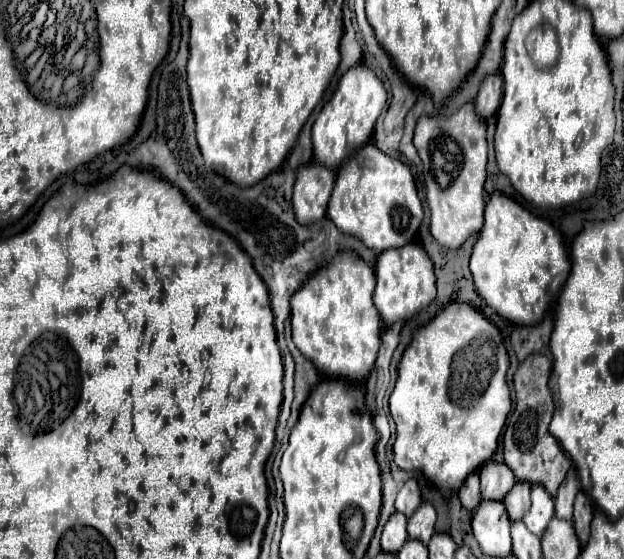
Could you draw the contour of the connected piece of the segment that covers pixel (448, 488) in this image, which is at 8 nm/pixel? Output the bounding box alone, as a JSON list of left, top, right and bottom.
[390,302,512,500]

